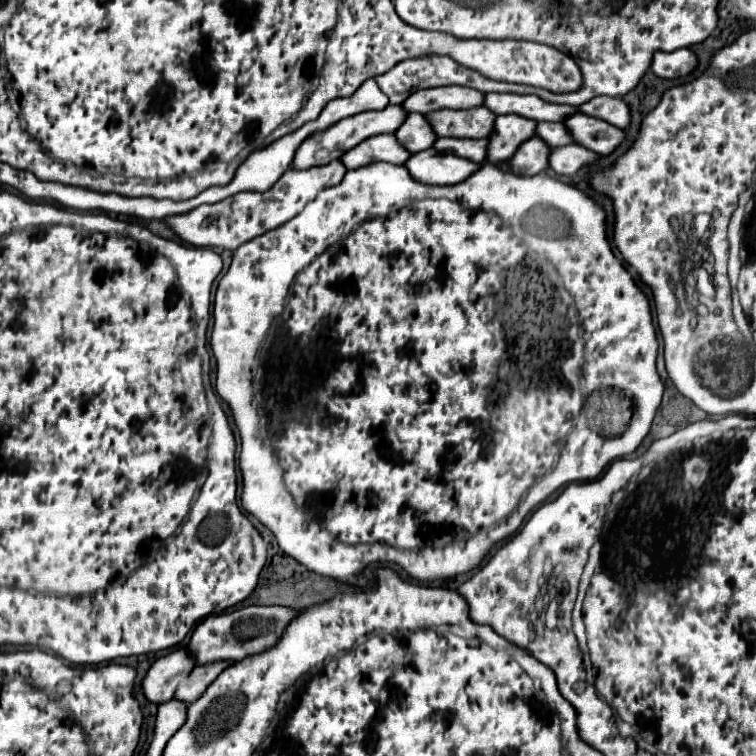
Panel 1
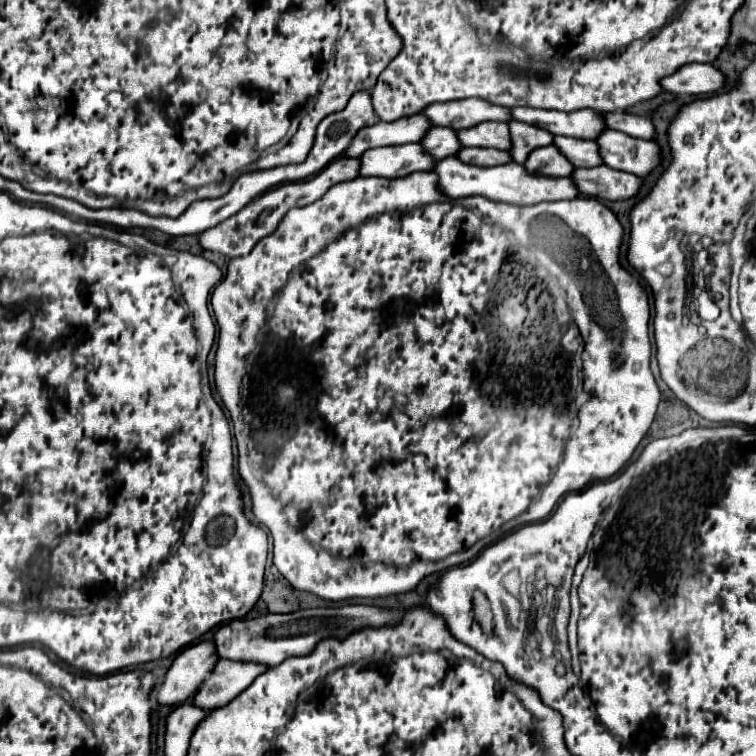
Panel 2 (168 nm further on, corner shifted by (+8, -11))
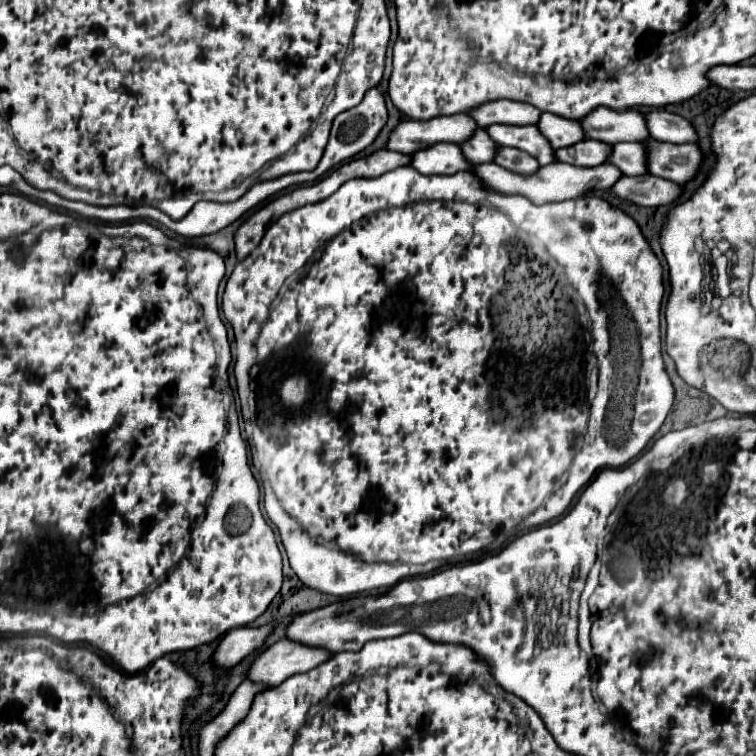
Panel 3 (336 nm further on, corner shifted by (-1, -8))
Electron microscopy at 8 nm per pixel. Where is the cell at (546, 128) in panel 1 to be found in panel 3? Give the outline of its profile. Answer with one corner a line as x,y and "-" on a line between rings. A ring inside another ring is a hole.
618,142
612,144
612,152
606,162
614,164
622,174
638,176
638,174
646,174
644,160
646,158
638,142

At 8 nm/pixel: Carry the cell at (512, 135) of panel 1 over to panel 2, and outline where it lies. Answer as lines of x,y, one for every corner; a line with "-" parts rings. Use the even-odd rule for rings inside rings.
511,121
509,129
511,129
511,141
513,141
511,155
513,155
515,163
525,163
527,155
533,149
551,145
553,137
555,137
537,125
529,125
529,123
521,123
521,121

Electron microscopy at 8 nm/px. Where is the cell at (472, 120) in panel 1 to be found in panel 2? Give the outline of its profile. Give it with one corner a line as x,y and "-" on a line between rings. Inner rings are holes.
487,121
487,123
481,123
465,131
457,131
457,135
465,147
495,147
503,151
509,151
511,147
507,123

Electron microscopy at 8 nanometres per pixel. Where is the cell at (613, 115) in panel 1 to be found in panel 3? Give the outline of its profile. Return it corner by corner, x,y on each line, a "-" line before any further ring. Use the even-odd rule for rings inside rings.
654,110
654,112
644,114
644,120
646,120
646,128
654,140
672,142
672,144
696,142
696,132
694,132
692,124
678,114

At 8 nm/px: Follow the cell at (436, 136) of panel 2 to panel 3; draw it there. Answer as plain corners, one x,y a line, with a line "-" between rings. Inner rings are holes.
478,128
468,140
464,140
460,144
460,150
462,150
464,158
470,160
472,164
492,162
494,148
496,148
496,144
490,140
490,136
482,128

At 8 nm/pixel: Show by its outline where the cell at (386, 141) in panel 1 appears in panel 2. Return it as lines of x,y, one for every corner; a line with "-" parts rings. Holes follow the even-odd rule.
419,143
397,145
397,147
377,147
369,149
361,157
361,175
377,177
405,177
415,171
433,171
435,159
421,151

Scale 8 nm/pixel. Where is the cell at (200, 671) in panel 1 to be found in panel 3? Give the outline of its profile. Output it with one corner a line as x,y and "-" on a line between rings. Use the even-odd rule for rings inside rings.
280,640
264,648
252,660
246,678
254,684
274,688
292,674
312,670
328,658
330,652
314,652
314,648
302,648
302,644
290,644
290,640

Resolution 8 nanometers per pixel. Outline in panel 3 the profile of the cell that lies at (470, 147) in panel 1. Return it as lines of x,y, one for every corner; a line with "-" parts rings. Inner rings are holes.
498,146
496,148
496,156
494,162
500,164
506,170
518,172
518,174
532,174
538,170
538,160
534,160
534,156
518,150
518,148
506,148
506,146

